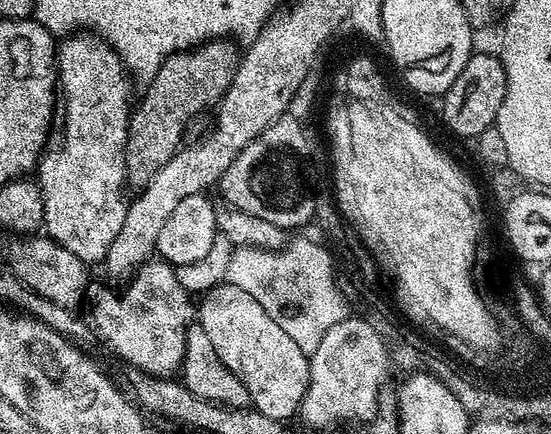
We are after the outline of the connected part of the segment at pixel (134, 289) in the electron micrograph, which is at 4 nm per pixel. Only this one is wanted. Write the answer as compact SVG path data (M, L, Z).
M155 263L140 265L121 296L102 289L92 304L90 320L99 339L101 336L126 363L132 364L128 366L137 372L168 378L179 373L184 360L184 333L194 320L194 300L178 282L173 265Z

